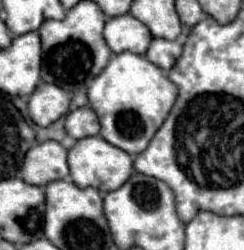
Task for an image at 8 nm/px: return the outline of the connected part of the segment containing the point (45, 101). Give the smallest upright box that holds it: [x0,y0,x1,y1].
[29,81,71,127]

